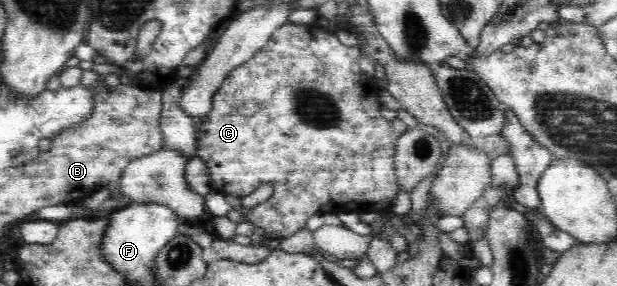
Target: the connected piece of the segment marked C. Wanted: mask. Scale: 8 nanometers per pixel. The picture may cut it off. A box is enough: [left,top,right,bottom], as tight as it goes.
[196,22,400,239]

